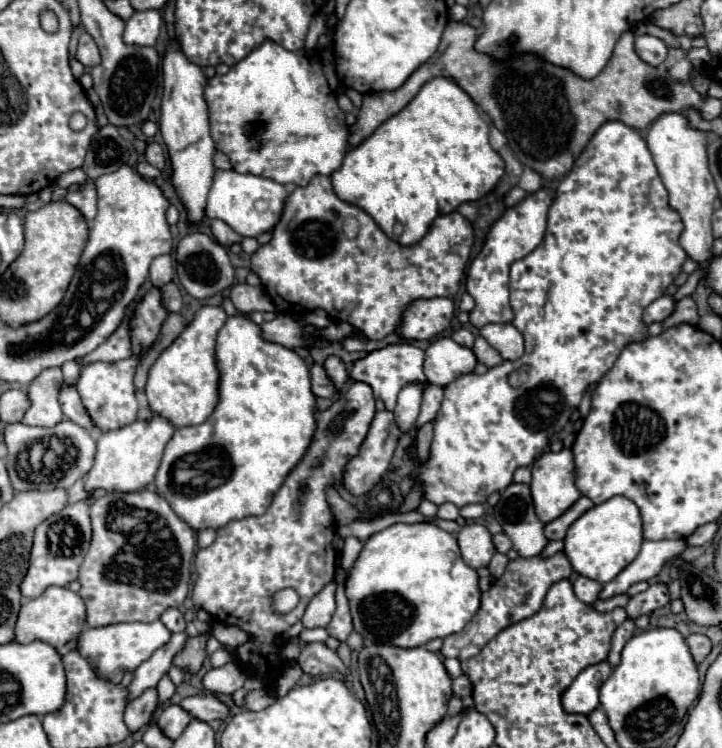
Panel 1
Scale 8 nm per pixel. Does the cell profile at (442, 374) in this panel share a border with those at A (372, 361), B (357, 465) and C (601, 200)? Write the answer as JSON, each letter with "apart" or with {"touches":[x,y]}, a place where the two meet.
{"A":{"touches":[422,366]},"B":"apart","C":{"touches":[457,377]}}

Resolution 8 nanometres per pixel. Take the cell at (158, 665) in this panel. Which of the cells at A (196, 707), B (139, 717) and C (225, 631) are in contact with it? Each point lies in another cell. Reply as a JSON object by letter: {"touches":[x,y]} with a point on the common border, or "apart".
{"A":"apart","B":{"touches":[141,693]},"C":"apart"}

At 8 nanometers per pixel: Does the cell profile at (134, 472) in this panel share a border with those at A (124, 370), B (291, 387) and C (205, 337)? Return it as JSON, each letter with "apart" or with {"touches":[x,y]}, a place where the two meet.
{"A":{"touches":[118,428]},"B":{"touches":[162,455]},"C":{"touches":[168,419]}}

